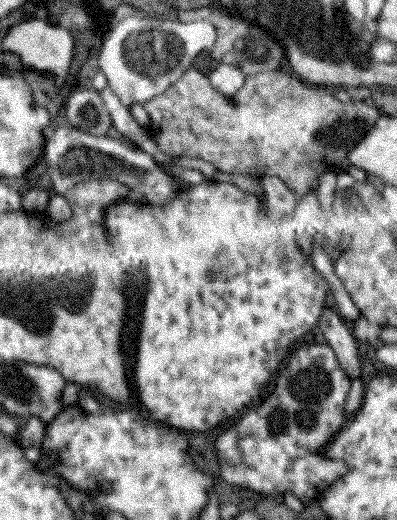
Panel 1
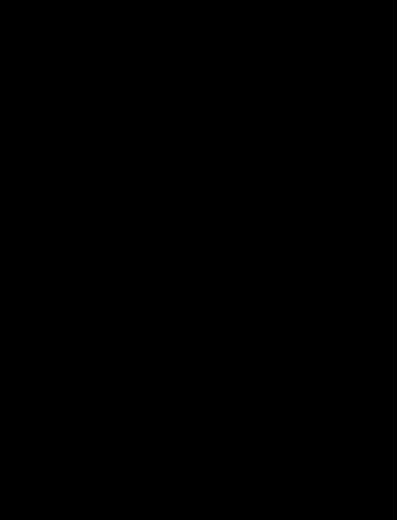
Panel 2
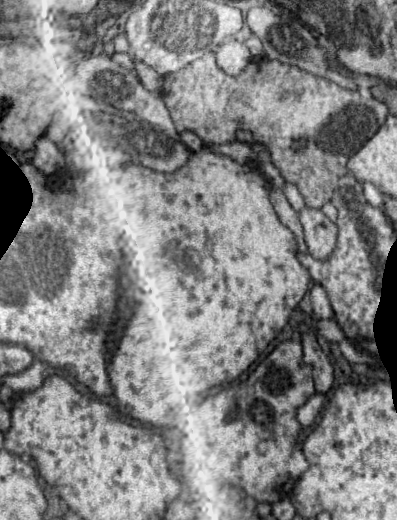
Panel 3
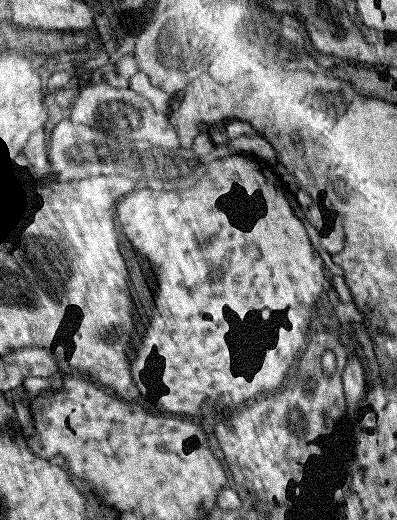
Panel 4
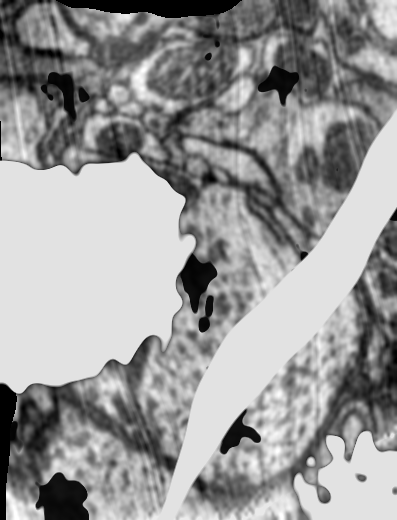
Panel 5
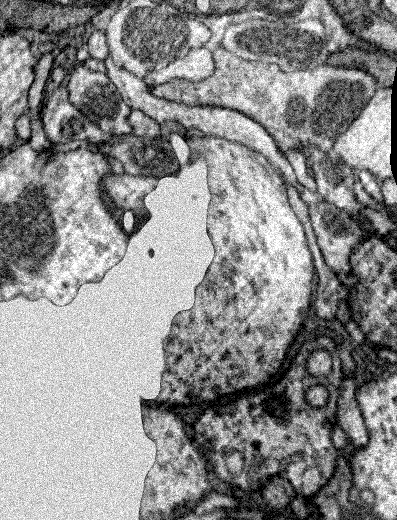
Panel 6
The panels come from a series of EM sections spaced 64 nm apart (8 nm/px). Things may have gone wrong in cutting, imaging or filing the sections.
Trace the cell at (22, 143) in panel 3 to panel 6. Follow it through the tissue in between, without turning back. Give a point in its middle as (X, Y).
(7, 71)

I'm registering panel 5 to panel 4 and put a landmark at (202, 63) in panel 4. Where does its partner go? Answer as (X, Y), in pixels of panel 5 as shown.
(215, 91)

